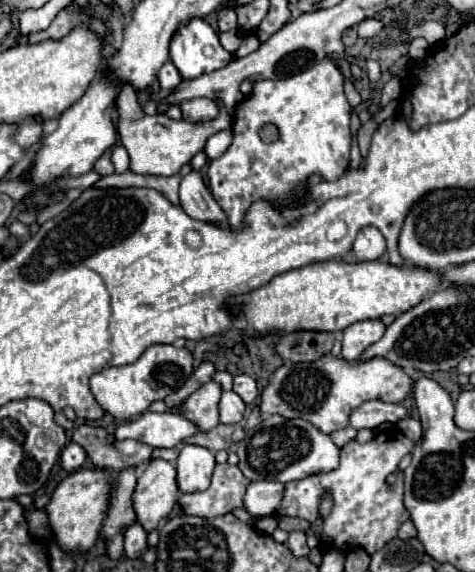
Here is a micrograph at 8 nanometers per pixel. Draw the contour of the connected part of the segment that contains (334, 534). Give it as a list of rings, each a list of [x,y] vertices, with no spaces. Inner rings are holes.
[[[400,430],[380,432],[372,442],[366,442],[366,444],[358,444],[356,440],[352,440],[342,448],[340,466],[334,472],[308,476],[298,482],[288,482],[282,504],[276,514],[278,516],[288,514],[288,516],[314,522],[320,516],[318,506],[320,506],[322,494],[330,492],[334,494],[334,510],[324,518],[322,542],[324,544],[330,542],[330,546],[342,548],[346,552],[352,550],[354,546],[360,546],[366,552],[374,554],[378,552],[378,548],[384,548],[392,538],[396,538],[400,524],[410,518],[402,502],[404,472],[398,468],[398,464],[412,448],[414,448],[414,442],[406,438]],[[388,474],[398,476],[394,486],[386,484]]]

